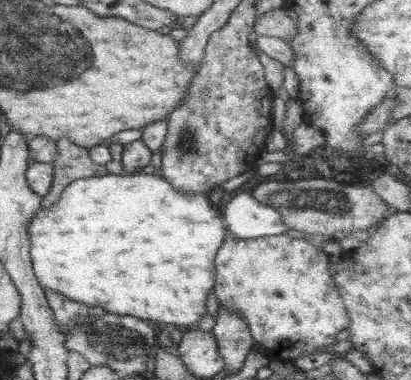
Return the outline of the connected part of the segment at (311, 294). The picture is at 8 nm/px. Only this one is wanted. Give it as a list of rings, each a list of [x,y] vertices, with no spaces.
[[[227,232],[223,245],[218,249],[215,256],[214,266],[216,267],[214,294],[217,297],[218,304],[224,305],[229,309],[236,309],[241,314],[243,321],[248,325],[254,343],[258,343],[258,345],[262,345],[265,348],[264,354],[271,362],[291,361],[291,359],[297,359],[297,357],[313,353],[313,351],[325,352],[326,347],[336,343],[335,337],[349,325],[350,321],[345,304],[335,287],[331,272],[329,271],[330,260],[328,255],[321,248],[312,246],[303,238],[297,238],[287,233],[283,235],[270,235],[269,237],[258,237],[257,239],[241,239],[231,232]]]

